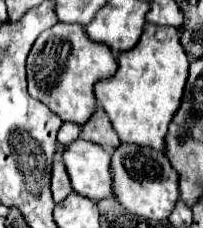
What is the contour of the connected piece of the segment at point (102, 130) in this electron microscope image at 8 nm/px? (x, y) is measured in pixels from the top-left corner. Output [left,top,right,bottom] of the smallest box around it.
[81,106,121,148]

